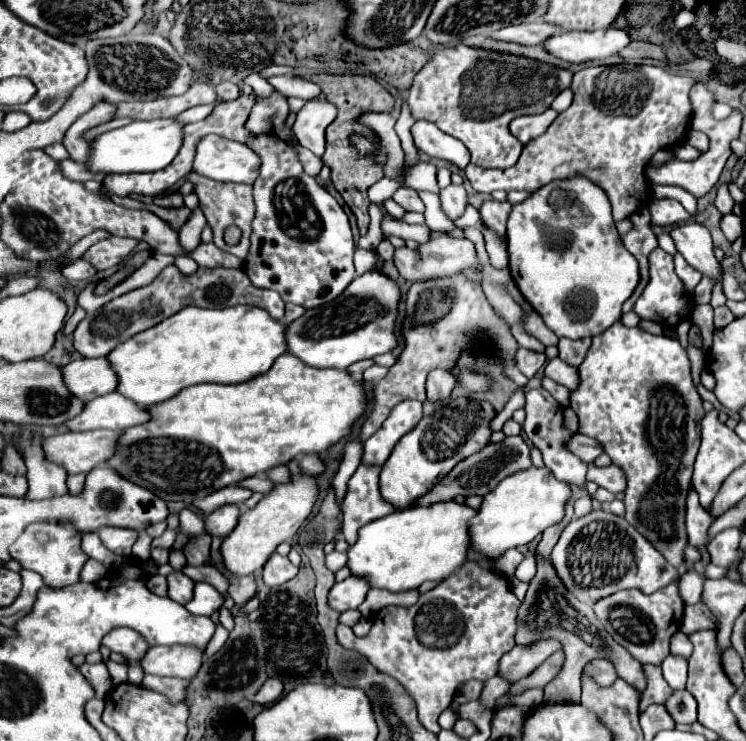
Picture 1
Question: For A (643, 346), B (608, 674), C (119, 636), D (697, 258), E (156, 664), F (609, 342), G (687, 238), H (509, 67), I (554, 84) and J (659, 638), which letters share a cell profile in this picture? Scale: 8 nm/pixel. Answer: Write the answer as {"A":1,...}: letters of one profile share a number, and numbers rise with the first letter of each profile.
{"A":1,"B":2,"C":3,"D":4,"E":5,"F":1,"G":4,"H":6,"I":6,"J":7}

